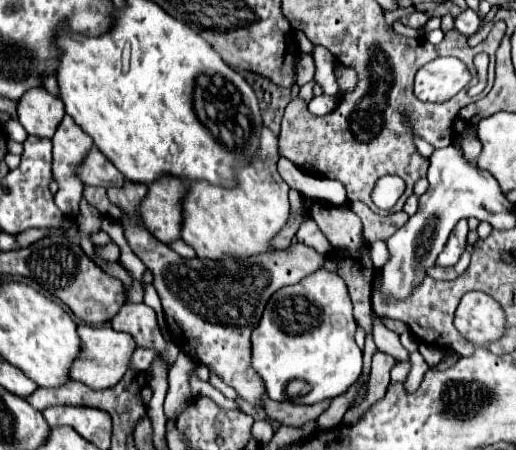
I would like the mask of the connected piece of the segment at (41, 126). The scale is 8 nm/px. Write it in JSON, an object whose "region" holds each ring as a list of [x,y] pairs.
{"region":[[[43,87],[29,89],[19,99],[17,113],[19,113],[19,123],[25,127],[25,131],[41,139],[51,139],[57,125],[65,117],[61,99],[47,93]]]}

